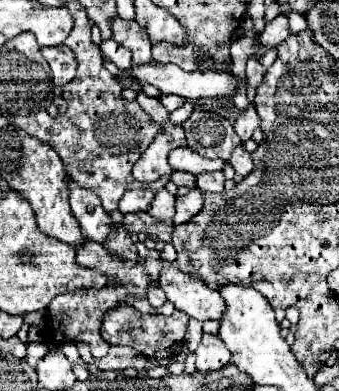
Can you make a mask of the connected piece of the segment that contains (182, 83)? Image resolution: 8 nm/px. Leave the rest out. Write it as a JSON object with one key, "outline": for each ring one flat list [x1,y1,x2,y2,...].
{"outline":[[147,63,147,65,131,67,129,75,141,85,145,85,145,83,155,85,163,95,181,95,181,97,185,97,187,101,193,101,193,103,199,101,199,99,229,99,237,93,235,77,231,73,223,73,223,71,219,71,219,73,217,71,215,73,213,71,205,71,205,73,191,71,191,73,187,73,187,71,179,69,177,65]]}

